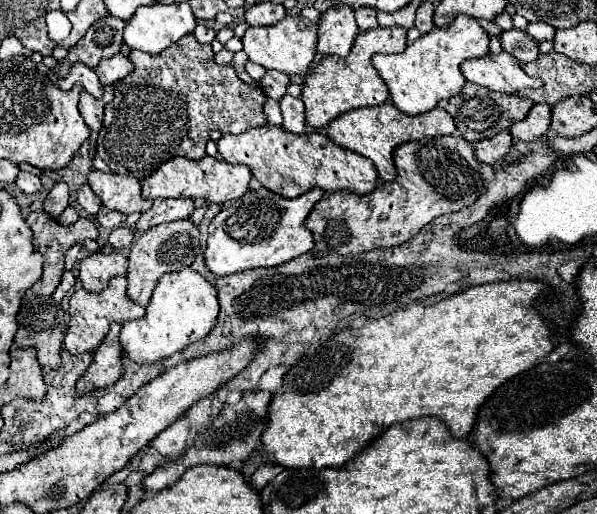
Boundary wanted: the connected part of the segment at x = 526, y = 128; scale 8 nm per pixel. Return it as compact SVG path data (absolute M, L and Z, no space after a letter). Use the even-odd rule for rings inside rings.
M534 104L534 108L528 112L524 120L512 124L510 134L514 140L524 140L524 142L538 140L546 136L550 128L550 118L552 118L552 110L548 104Z

